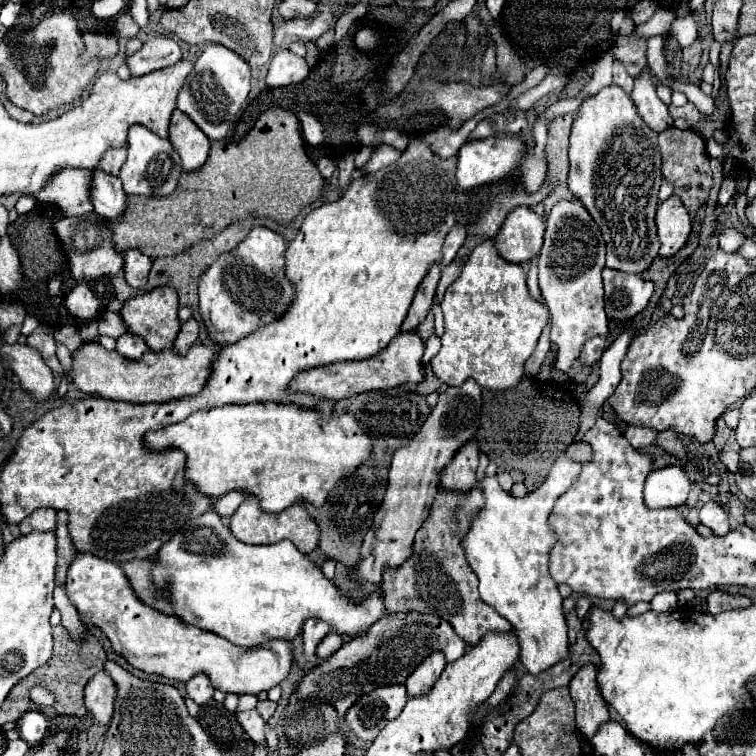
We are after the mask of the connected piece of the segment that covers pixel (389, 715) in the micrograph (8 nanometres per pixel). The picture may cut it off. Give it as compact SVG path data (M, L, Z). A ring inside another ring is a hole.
M404 684L376 688L364 696L346 712L350 730L362 740L374 740L388 720L394 720L408 700Z

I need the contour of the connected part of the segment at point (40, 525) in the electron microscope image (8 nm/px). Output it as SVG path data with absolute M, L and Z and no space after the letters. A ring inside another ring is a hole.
M50 508L36 510L30 516L26 516L20 522L18 528L20 528L22 534L30 534L34 530L38 530L38 532L54 532L56 530L56 510L50 510Z

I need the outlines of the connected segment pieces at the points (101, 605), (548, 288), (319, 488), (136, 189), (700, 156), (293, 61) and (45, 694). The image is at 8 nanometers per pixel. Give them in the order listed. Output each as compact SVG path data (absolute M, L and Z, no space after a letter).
M76 554L66 580L68 598L78 608L84 624L98 626L110 640L112 650L134 668L158 674L168 680L188 682L196 674L206 674L216 690L226 694L258 694L280 684L292 666L292 644L270 640L262 646L240 648L214 632L184 624L178 616L164 616L140 604L128 588L128 578L116 562Z
M562 200L552 206L546 218L546 234L540 250L538 264L538 286L552 314L550 342L558 346L554 366L568 372L576 362L580 348L592 336L608 334L608 318L604 312L604 270L606 246L598 224L592 220L588 210L580 206L580 200Z
M250 402L250 404L226 404L212 410L200 410L186 420L168 424L160 430L144 434L144 444L150 450L182 450L188 456L184 478L196 486L196 490L208 498L220 498L230 490L238 490L258 498L260 510L282 512L296 502L310 502L322 506L328 500L336 482L350 478L360 466L364 466L372 454L372 438L358 424L352 414L340 414L322 418L312 404L284 404L284 402Z
M136 124L130 128L128 134L128 158L120 170L120 180L126 194L138 194L138 196L170 196L178 184L178 178L182 174L180 156L172 148L170 140L164 140L156 136L152 130Z
M668 128L658 134L658 146L662 154L662 174L666 180L674 184L674 194L682 198L688 212L696 214L702 204L706 204L710 186L712 186L712 170L710 160L706 156L706 146L702 138L692 130L680 130L680 128Z
M280 50L272 62L270 62L270 70L266 76L266 84L268 86L288 86L288 84L298 84L302 80L306 80L310 68L306 64L304 58L296 56L290 50Z
M34 686L30 690L30 698L32 698L32 702L36 702L38 706L44 706L44 708L52 708L56 704L56 698L44 686Z

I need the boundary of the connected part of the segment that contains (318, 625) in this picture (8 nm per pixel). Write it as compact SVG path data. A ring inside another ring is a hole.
M308 618L304 622L302 638L304 638L304 654L308 664L316 664L316 646L328 632L330 632L330 626L320 618Z

